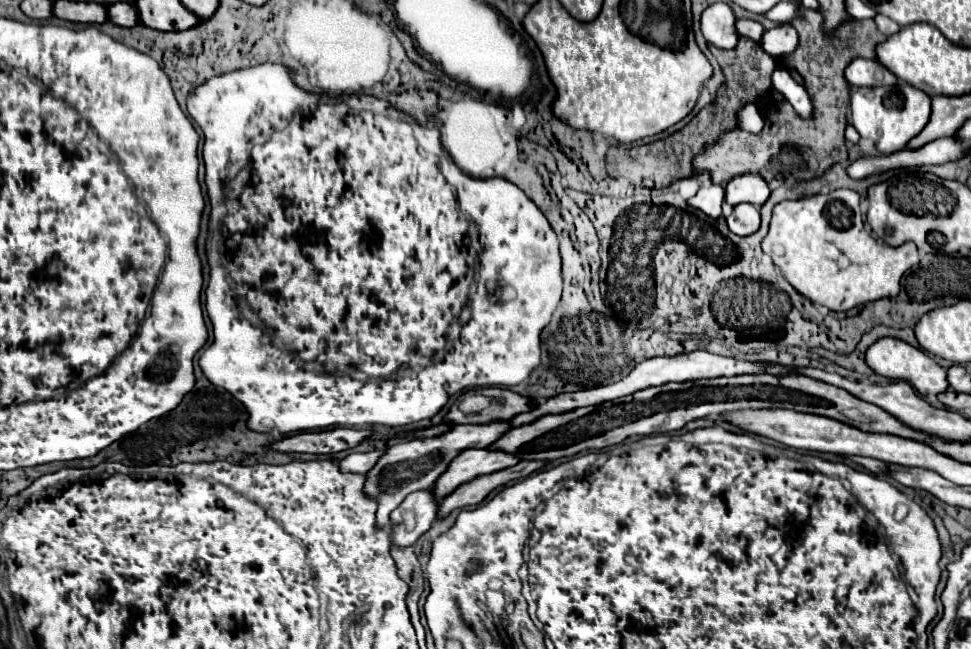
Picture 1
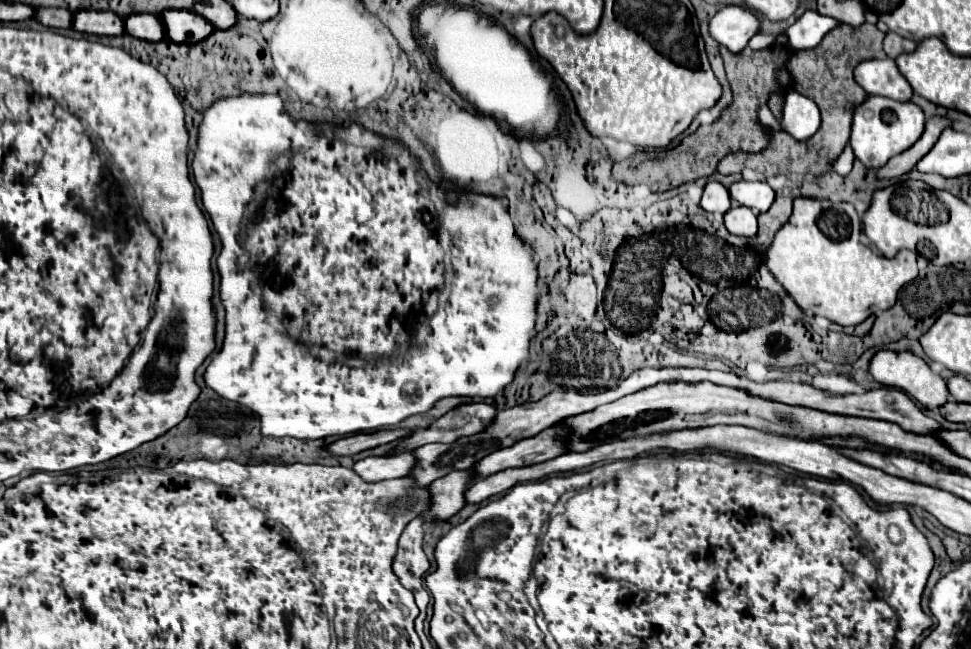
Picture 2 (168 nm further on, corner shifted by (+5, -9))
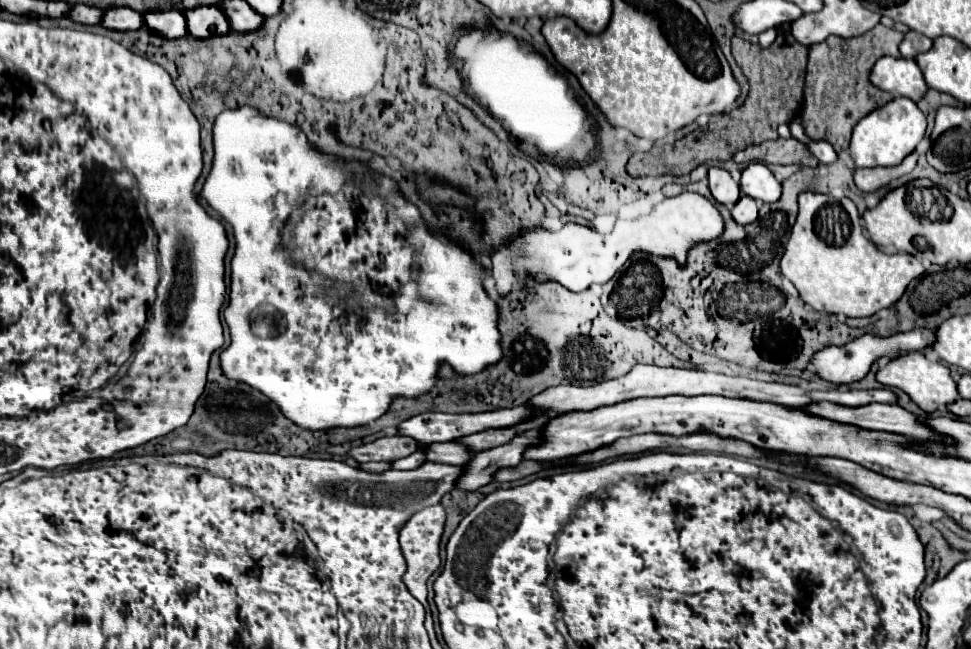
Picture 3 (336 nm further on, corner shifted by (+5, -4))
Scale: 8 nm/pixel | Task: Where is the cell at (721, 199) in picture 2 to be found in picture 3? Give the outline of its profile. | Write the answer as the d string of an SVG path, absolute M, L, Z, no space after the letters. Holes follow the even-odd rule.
M710 168L708 180L710 180L710 192L720 204L730 208L738 202L738 198L740 198L738 182L734 182L732 176L724 168Z

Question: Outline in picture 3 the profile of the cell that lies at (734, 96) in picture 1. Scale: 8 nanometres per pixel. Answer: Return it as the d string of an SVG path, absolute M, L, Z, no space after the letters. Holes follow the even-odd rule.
M778 32L778 38L770 48L762 48L758 44L750 44L744 38L732 38L732 56L736 64L742 68L748 78L750 92L744 104L724 116L716 116L706 132L694 142L690 136L684 138L684 148L678 144L654 146L650 152L632 154L628 160L630 176L660 176L660 174L690 174L696 166L708 160L730 160L738 150L762 144L766 140L776 140L776 128L788 122L790 114L802 106L802 88L804 88L804 70L808 60L808 48L798 44L798 40L790 32Z

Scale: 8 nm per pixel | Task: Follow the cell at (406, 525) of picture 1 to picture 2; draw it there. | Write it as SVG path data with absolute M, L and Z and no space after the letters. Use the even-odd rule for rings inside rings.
M464 469L464 471L452 471L446 477L434 481L430 485L430 493L434 493L434 509L430 513L424 513L426 521L430 523L434 517L452 517L466 505L466 489L474 483L476 471Z

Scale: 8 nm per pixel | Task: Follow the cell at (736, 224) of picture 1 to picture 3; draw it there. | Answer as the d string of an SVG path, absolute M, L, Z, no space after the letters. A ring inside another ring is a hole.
M742 196L736 206L732 208L732 218L738 222L738 224L750 224L758 218L758 204L756 200L748 198L748 196Z

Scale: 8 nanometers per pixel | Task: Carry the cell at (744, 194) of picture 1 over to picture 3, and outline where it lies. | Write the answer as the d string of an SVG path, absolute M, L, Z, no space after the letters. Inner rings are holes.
M752 162L748 168L742 172L740 178L740 190L742 194L758 200L758 202L776 202L780 198L780 182L772 176L766 164L762 162Z

